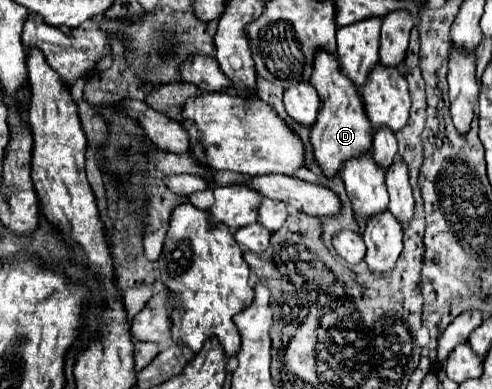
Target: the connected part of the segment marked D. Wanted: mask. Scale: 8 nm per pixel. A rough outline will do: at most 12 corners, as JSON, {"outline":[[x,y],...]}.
{"outline":[[317,53],[311,85],[321,109],[311,127],[325,177],[371,149],[361,97]]}

